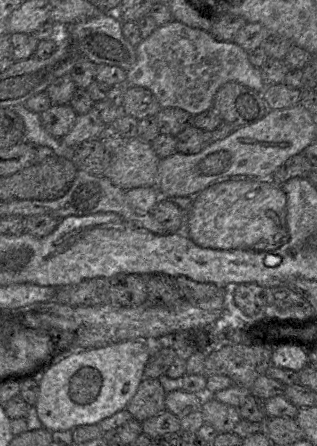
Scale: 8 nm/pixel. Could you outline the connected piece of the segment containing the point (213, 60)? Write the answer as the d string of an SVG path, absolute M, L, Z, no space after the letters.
M176 20L157 26L152 34L136 46L136 61L126 73L126 85L139 86L151 91L162 108L179 108L197 115L213 108L217 90L229 81L239 82L257 92L263 92L265 84L259 68L249 61L249 54L233 41L218 41L209 31L192 28Z

